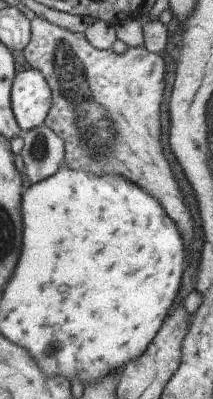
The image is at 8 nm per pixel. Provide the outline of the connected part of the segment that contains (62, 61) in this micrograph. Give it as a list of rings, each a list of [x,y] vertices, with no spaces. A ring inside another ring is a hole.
[[[35,16],[30,21],[30,39],[22,50],[25,62],[33,70],[38,70],[51,91],[51,106],[46,119],[42,122],[50,128],[64,144],[62,163],[74,171],[95,174],[111,172],[123,176],[143,188],[147,194],[155,196],[159,202],[163,198],[163,212],[175,222],[179,236],[183,238],[185,252],[193,242],[193,220],[185,206],[183,194],[175,182],[169,162],[163,157],[159,143],[161,122],[159,122],[159,102],[163,94],[163,59],[145,50],[145,48],[127,47],[122,55],[111,50],[99,51],[89,44],[83,33],[73,33],[57,25],[50,24],[41,17]]]

